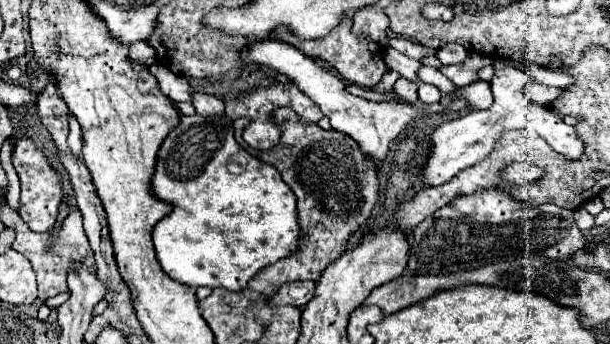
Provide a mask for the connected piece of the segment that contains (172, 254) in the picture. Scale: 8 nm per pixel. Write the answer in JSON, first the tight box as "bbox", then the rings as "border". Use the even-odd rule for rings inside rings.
{"bbox":[152,115,298,291],"border":[[[200,115],[180,119],[180,125],[164,139],[158,151],[156,173],[152,177],[152,191],[158,199],[174,205],[172,213],[154,227],[154,247],[162,269],[178,283],[190,287],[224,287],[228,291],[242,291],[246,283],[278,259],[284,259],[298,247],[298,209],[290,187],[282,181],[280,173],[256,157],[250,157],[228,129],[222,119],[208,119]],[[236,157],[246,161],[246,167],[238,173],[228,169],[228,163]]]}

